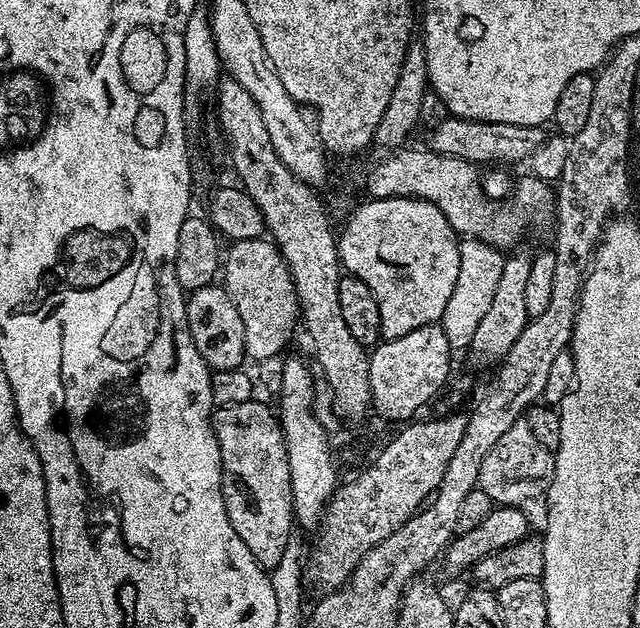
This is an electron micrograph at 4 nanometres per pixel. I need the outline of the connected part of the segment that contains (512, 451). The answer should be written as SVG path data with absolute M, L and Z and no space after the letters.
M520 420L496 440L492 452L484 456L484 464L480 464L480 476L477 489L483 490L498 506L521 507L522 502L530 502L533 498L541 499L546 489L552 484L554 475L555 451L544 448L532 428L528 428L525 420Z

